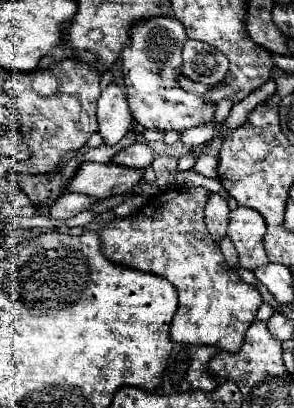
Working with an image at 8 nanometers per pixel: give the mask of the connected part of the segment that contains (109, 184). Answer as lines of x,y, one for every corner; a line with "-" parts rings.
83,163
73,175
69,189
97,199
127,195
143,179
143,169
131,169
115,163

